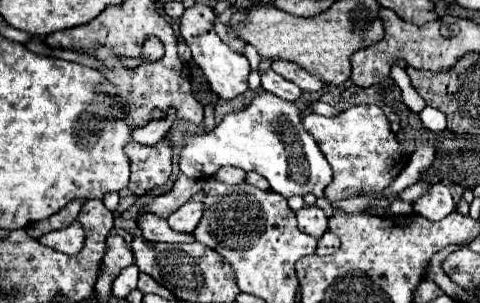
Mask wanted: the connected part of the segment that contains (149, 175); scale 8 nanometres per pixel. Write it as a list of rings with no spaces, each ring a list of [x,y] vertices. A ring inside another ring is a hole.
[[[168,140],[158,142],[154,148],[132,142],[130,148],[126,148],[126,154],[130,156],[130,168],[132,168],[128,184],[132,194],[140,196],[168,180],[172,172],[172,150]]]

